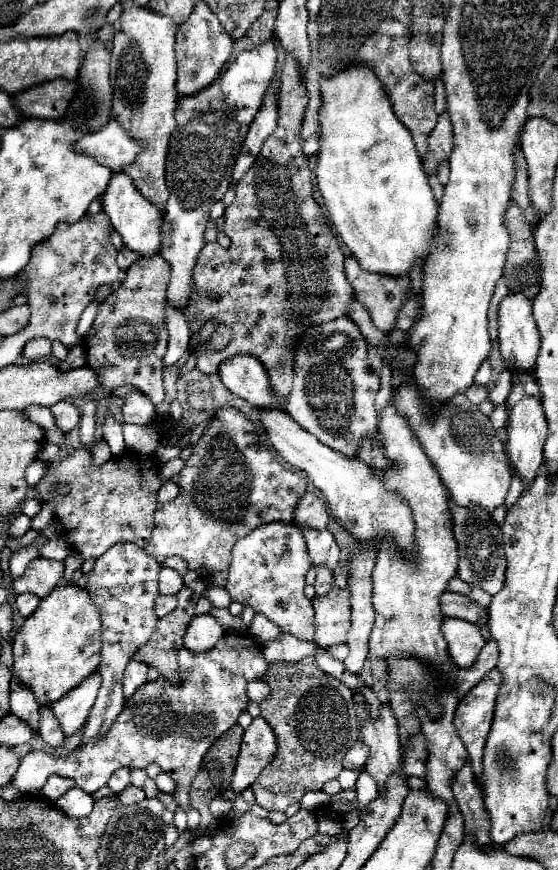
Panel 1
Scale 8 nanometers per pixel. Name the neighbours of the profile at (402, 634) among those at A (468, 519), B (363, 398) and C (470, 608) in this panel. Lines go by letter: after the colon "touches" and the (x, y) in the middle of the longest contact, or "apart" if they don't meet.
A: touches (453, 535)
B: touches (378, 423)
C: touches (439, 604)

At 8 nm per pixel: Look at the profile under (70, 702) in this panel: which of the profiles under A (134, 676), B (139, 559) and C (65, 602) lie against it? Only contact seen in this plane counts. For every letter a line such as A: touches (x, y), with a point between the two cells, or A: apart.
A: apart
B: touches (95, 698)
C: touches (72, 687)

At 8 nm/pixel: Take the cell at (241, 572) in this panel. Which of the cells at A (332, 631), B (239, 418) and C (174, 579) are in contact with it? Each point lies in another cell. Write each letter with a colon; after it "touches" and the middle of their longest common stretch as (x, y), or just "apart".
A: touches (312, 619)
B: touches (252, 531)
C: apart

